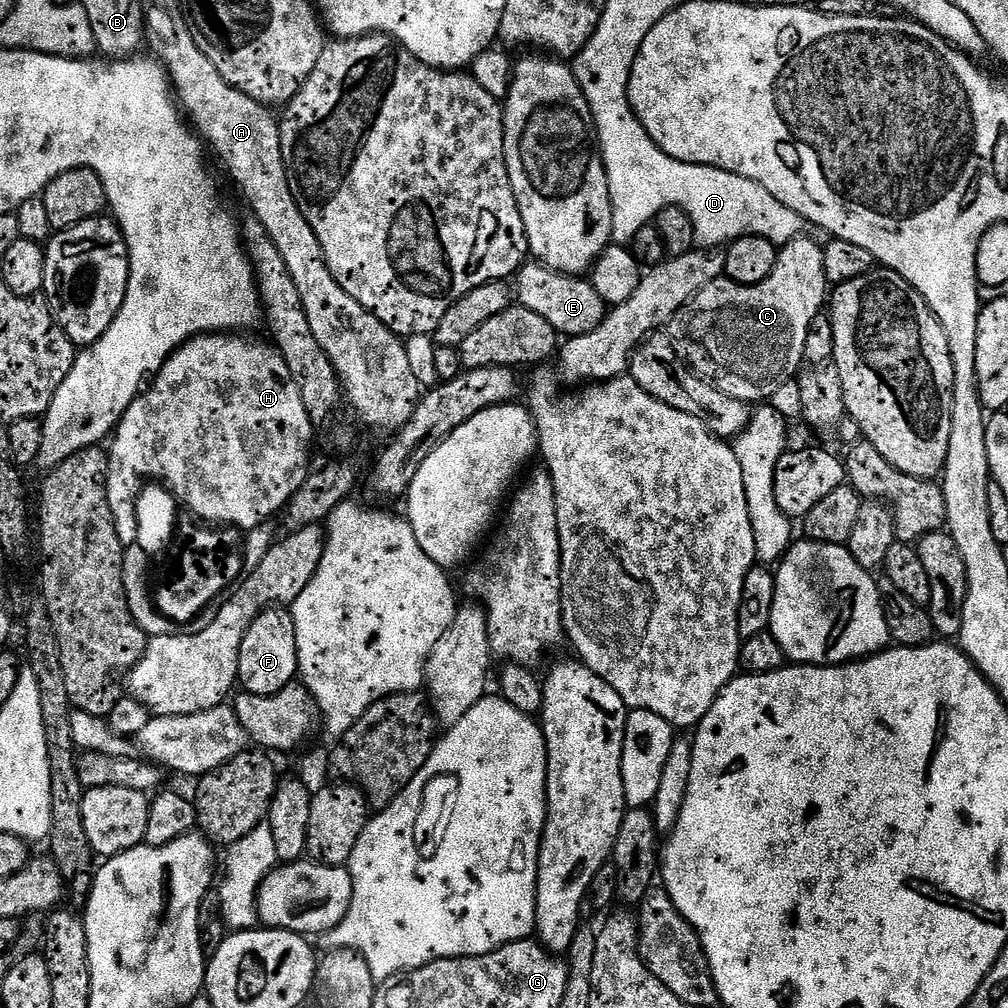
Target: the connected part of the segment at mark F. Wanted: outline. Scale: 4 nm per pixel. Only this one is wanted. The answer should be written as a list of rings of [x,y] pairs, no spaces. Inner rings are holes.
[[[280,606],[265,609],[242,638],[238,658],[239,687],[255,696],[273,696],[298,676],[298,646],[291,611]]]

